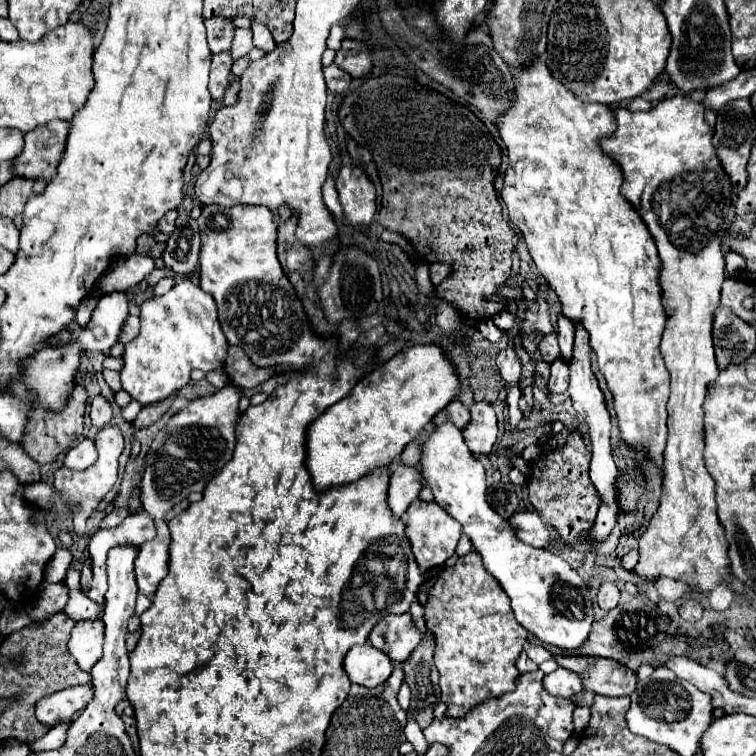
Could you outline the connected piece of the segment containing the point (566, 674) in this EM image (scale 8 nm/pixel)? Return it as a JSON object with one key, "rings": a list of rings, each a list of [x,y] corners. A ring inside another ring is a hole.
{"rings":[[[556,669],[554,673],[544,677],[544,689],[550,695],[558,695],[558,697],[572,697],[576,693],[582,691],[582,681],[574,671],[566,671],[566,669]]]}

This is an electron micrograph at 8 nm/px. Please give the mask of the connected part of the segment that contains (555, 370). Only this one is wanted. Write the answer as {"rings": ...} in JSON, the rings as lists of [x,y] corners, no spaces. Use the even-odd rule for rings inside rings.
{"rings":[[[562,355],[550,363],[548,389],[552,393],[564,393],[568,389],[568,361]]]}

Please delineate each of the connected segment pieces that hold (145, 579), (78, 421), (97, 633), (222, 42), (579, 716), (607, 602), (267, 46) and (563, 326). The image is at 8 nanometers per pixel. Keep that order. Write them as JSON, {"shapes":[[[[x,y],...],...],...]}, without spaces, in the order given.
{"shapes":[[[[158,535],[154,541],[142,543],[138,549],[138,557],[134,563],[136,571],[136,585],[138,593],[152,595],[158,587],[158,583],[168,573],[168,535]]],[[[76,383],[70,399],[66,401],[66,405],[60,411],[46,411],[42,407],[34,409],[28,417],[28,425],[26,425],[26,433],[24,433],[24,441],[22,441],[24,451],[40,465],[54,463],[54,459],[60,453],[66,453],[72,447],[74,439],[82,435],[82,431],[84,431],[84,409],[86,409],[86,389],[80,383]]],[[[78,621],[72,629],[68,649],[80,669],[90,671],[98,663],[98,657],[102,657],[102,633],[102,621]]],[[[210,17],[204,21],[208,31],[208,45],[212,53],[230,51],[230,43],[234,37],[234,23],[228,17]]],[[[576,707],[574,709],[574,733],[580,735],[586,729],[588,721],[590,721],[590,709],[588,707]]],[[[602,583],[600,589],[598,589],[598,595],[596,595],[596,601],[600,605],[600,609],[614,609],[618,605],[618,599],[620,599],[620,591],[614,583]]],[[[252,21],[252,33],[254,33],[254,45],[258,49],[264,49],[266,53],[270,53],[276,47],[276,43],[272,39],[272,33],[268,31],[266,25],[262,25],[258,21]]],[[[562,311],[558,313],[558,343],[560,343],[562,355],[566,359],[570,359],[572,343],[574,343],[574,325],[570,323],[570,319]]]]}

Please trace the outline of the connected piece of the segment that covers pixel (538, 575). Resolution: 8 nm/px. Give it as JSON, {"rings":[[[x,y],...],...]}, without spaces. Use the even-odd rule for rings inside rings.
{"rings":[[[442,425],[442,429],[434,427],[422,447],[420,469],[426,485],[434,491],[434,501],[462,525],[474,549],[482,555],[486,571],[496,577],[508,593],[518,623],[540,641],[560,649],[572,651],[580,647],[594,623],[594,609],[586,583],[558,553],[522,543],[510,521],[500,517],[486,503],[486,471],[466,447],[462,431],[454,425]]]}

